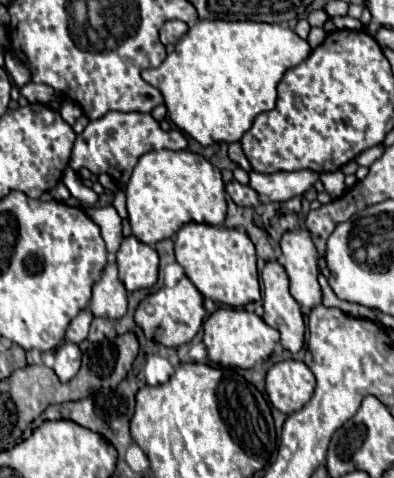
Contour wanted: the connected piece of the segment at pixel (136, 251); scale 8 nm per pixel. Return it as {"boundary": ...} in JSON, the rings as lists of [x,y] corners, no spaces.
{"boundary":[[[134,235],[126,237],[116,253],[118,275],[128,291],[148,289],[158,279],[158,253],[152,245],[140,243]]]}

